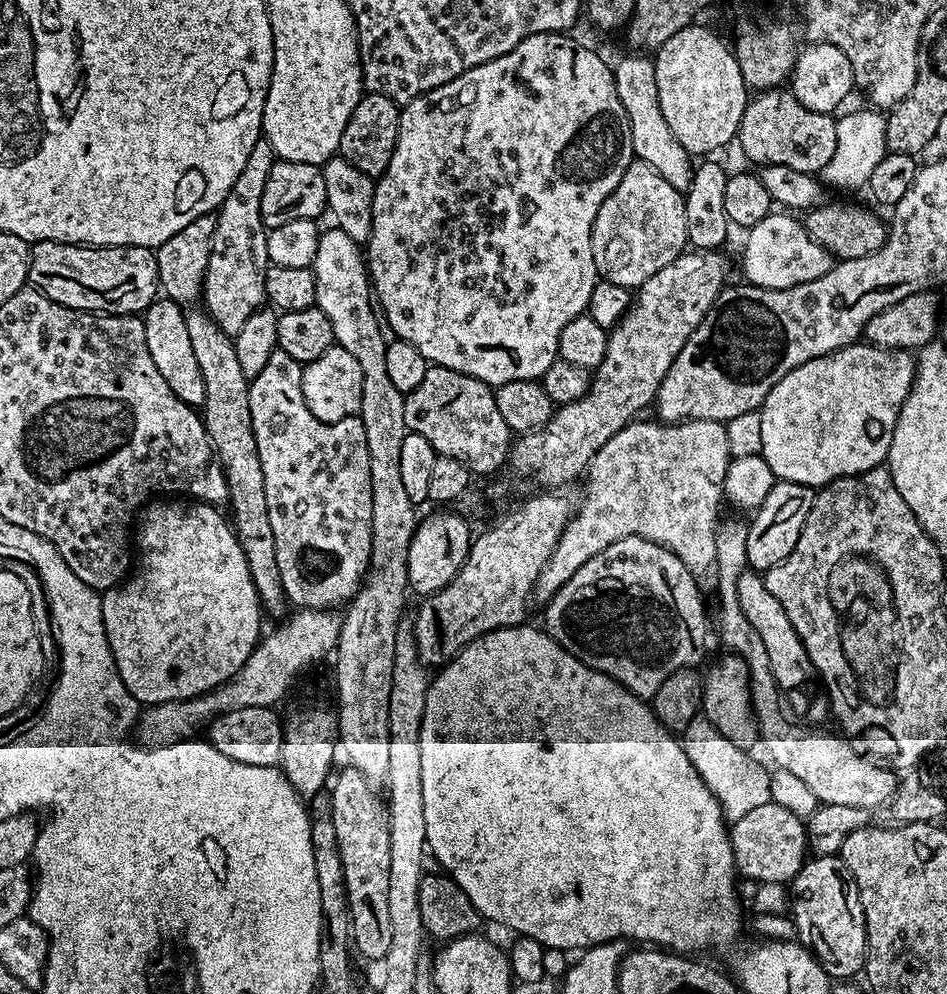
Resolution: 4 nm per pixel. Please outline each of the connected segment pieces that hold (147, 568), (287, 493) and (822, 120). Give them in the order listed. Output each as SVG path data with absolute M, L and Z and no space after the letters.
M156 498L144 505L138 516L140 529L134 532L134 548L140 553L134 556L134 571L115 588L103 589L100 596L100 609L102 610L102 622L106 630L108 645L112 651L112 657L116 663L118 674L130 690L130 694L141 705L161 704L162 702L174 702L175 700L189 700L200 696L203 692L210 692L222 682L226 682L250 658L250 654L256 649L262 629L260 629L260 616L262 617L262 605L260 595L256 593L254 582L250 578L250 566L246 566L246 556L242 554L242 546L238 542L229 517L220 513L221 509L214 504L201 504L199 502L185 502L180 498Z
M276 347L274 354L262 366L262 374L252 379L248 386L250 398L250 418L254 426L254 438L258 446L258 458L262 462L262 478L266 478L266 510L270 514L270 527L274 530L274 550L278 550L278 570L282 574L282 586L284 595L289 601L296 603L297 609L323 608L327 609L335 600L347 601L356 595L362 587L362 581L369 571L372 563L372 478L370 476L370 450L366 446L366 430L364 424L356 416L346 418L337 424L327 424L314 414L310 414L310 406L306 406L306 398L302 398L302 382L300 374L302 365L290 354L286 354L281 348Z
M780 88L760 90L749 99L746 110L742 114L738 145L744 151L748 160L753 160L756 166L773 164L774 166L790 166L790 170L802 170L813 174L823 173L823 170L834 153L836 120L826 113L815 113L802 106L791 91Z

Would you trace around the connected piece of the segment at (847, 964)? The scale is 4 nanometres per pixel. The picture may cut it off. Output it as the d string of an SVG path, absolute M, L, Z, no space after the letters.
M839 855L809 859L790 881L791 888L790 917L797 924L799 943L815 956L829 977L852 978L848 976L855 972L857 975L864 967L864 954L868 951L866 918L854 874L846 870L846 862L842 862Z

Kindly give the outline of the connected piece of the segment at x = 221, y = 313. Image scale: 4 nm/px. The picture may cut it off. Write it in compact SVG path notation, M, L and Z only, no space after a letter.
M260 139L254 142L254 150L250 150L250 158L246 158L246 166L242 166L242 174L238 174L238 182L230 190L215 213L216 229L210 250L210 262L206 266L206 278L202 293L202 304L212 321L225 332L235 338L238 330L246 323L246 318L260 308L265 307L266 270L268 259L268 234L262 222L262 190L266 190L266 178L270 178L270 166L276 164L278 157L270 142Z

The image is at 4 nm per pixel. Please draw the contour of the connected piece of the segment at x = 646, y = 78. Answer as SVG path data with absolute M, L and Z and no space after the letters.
M628 54L614 64L612 77L618 90L618 98L622 101L622 110L626 110L630 122L630 138L632 154L639 163L650 166L684 194L690 186L694 169L694 160L687 150L674 138L674 130L666 126L666 118L662 118L662 106L658 102L658 82L656 81L656 65L644 54Z

